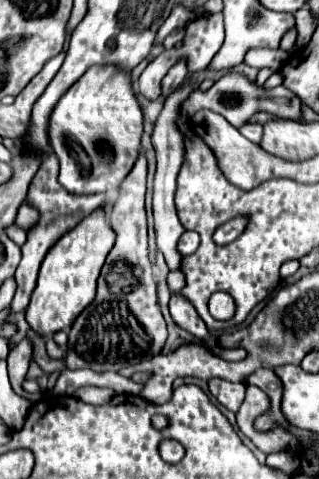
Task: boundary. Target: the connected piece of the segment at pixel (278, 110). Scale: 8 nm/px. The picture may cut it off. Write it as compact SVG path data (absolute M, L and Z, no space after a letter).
M228 73L224 75L220 81L216 81L206 93L202 91L194 91L186 103L182 105L182 113L186 117L191 118L196 111L200 109L210 109L214 113L220 113L226 121L230 121L234 127L242 127L254 113L258 111L266 111L274 117L284 117L284 119L292 119L292 121L302 121L302 101L284 85L264 91L262 87L258 87L256 83L250 83L244 75L238 73Z

